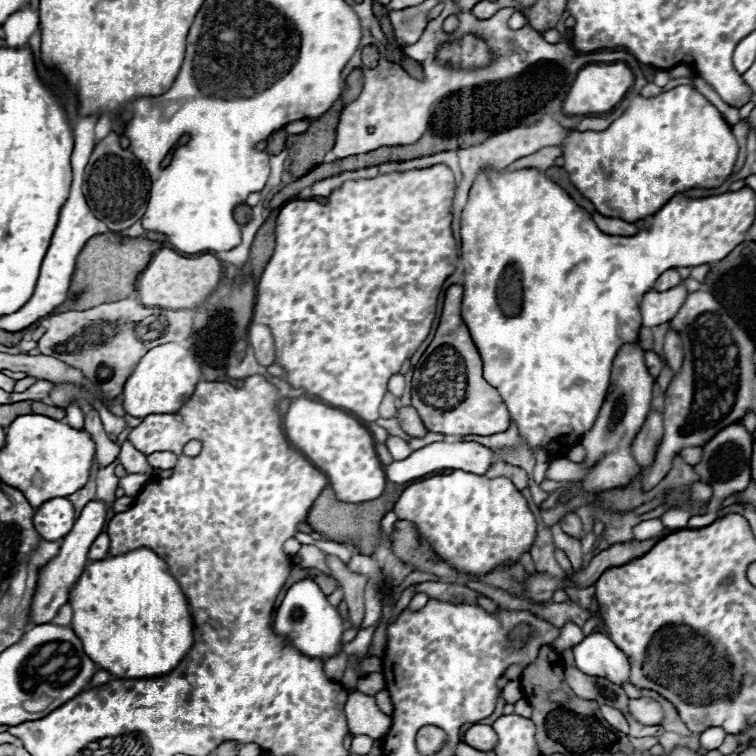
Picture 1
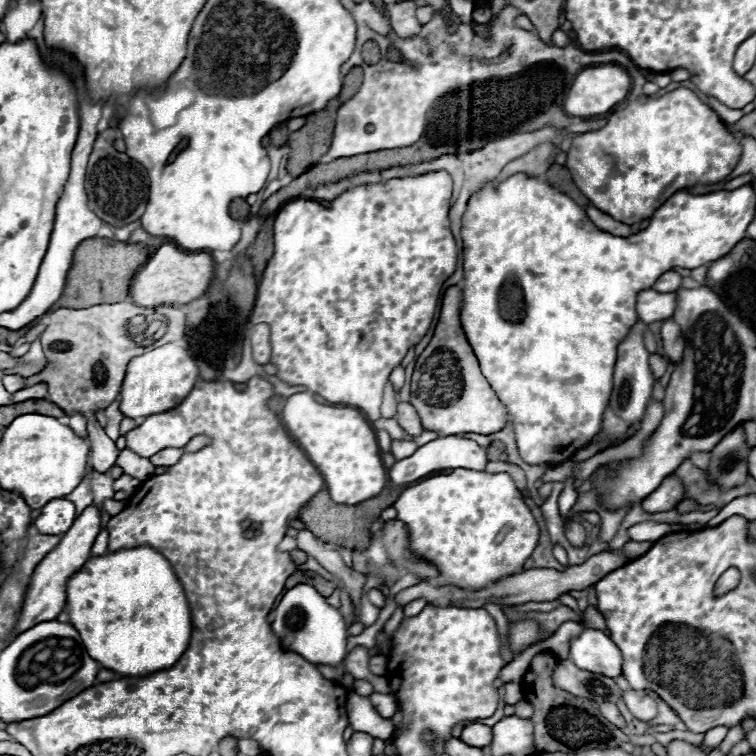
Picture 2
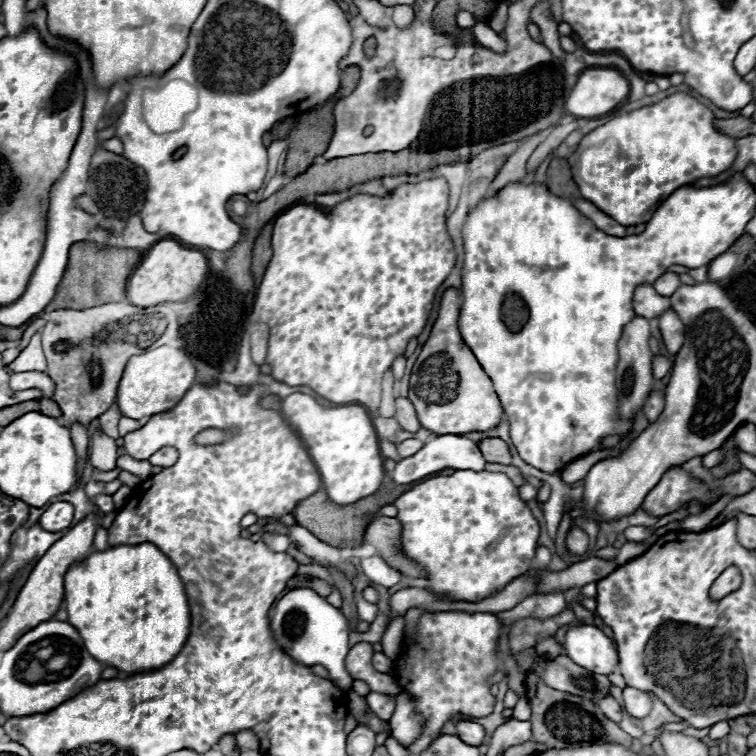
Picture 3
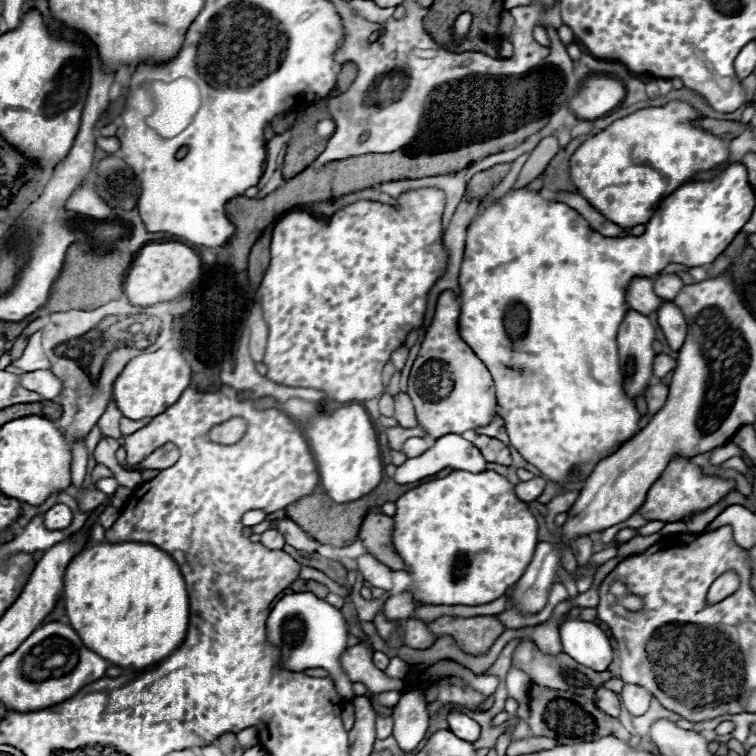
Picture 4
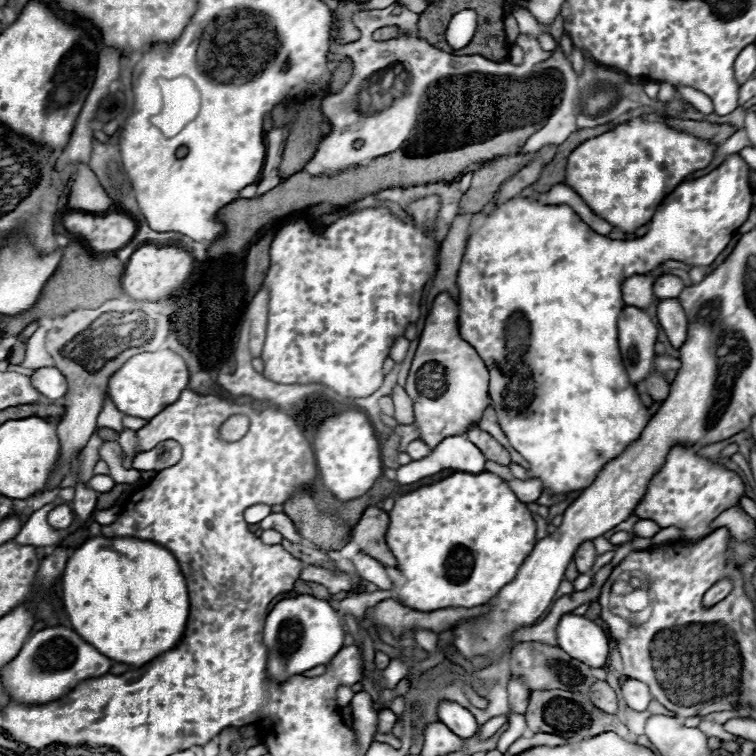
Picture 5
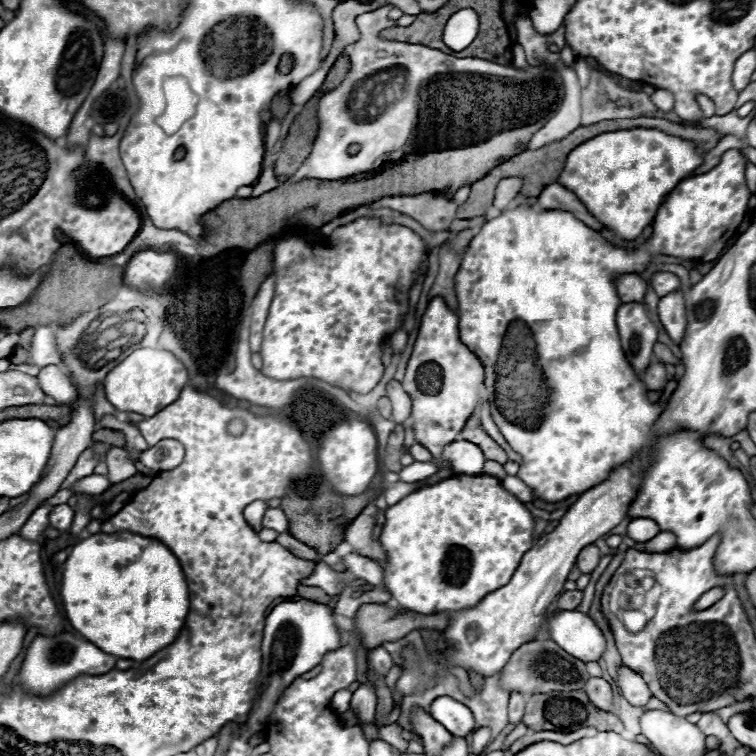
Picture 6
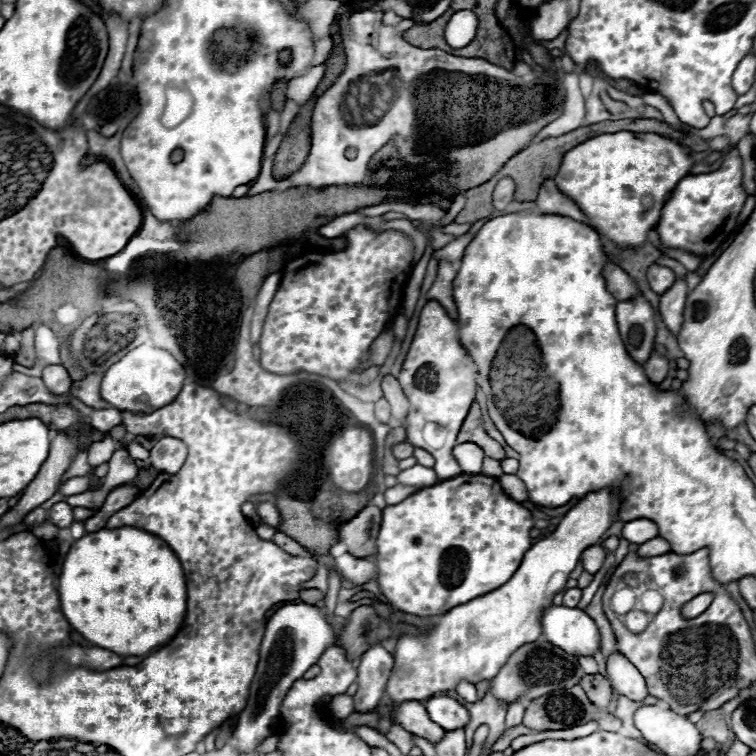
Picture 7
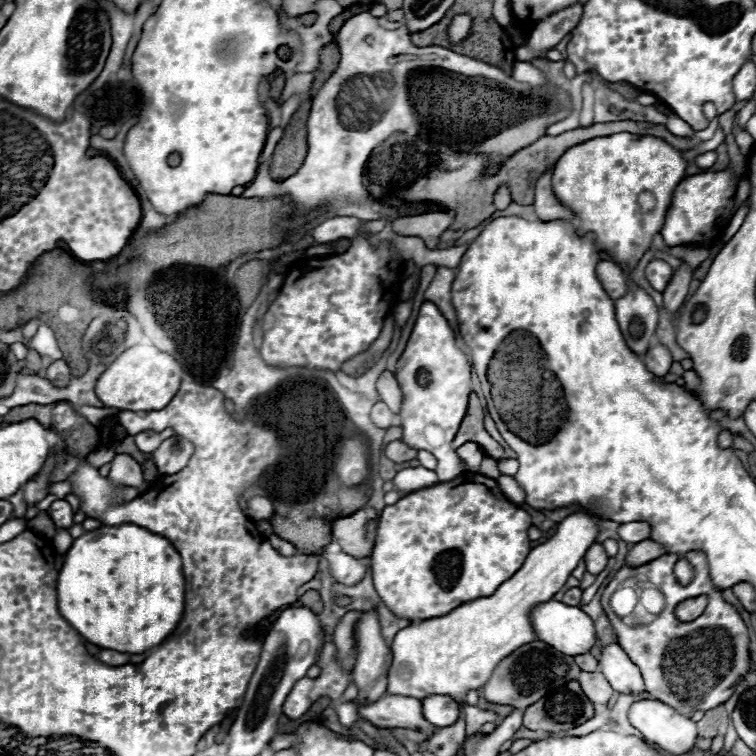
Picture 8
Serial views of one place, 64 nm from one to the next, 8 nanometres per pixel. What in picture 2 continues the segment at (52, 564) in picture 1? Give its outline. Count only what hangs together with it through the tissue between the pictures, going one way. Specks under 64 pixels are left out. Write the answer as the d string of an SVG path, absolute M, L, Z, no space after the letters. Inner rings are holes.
M90 504L74 520L72 528L62 536L60 544L36 566L32 582L30 582L30 588L26 592L26 600L24 600L24 606L22 606L20 620L16 624L18 632L24 632L24 630L28 630L28 628L32 628L32 626L36 626L40 622L54 620L62 612L62 608L66 604L66 584L68 584L68 578L72 574L76 574L86 564L86 560L90 558L90 548L92 548L96 536L100 534L100 530L102 530L102 512L100 512L98 506Z

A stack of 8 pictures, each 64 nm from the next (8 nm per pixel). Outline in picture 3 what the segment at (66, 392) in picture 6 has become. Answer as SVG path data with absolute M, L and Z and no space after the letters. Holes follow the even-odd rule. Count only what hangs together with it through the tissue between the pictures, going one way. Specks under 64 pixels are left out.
M18 372L10 376L10 388L12 390L28 390L28 388L40 388L46 398L52 396L52 380L48 380L46 372Z

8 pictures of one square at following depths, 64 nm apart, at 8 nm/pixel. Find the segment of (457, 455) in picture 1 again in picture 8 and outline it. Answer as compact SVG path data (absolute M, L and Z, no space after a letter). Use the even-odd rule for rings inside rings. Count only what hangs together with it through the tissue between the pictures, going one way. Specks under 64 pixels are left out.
M462 444L456 454L460 456L460 460L468 466L470 472L478 472L480 470L480 462L484 458L484 452L480 450L478 444ZM422 466L418 468L404 468L394 476L394 488L396 490L422 490L434 486L434 470L426 470Z

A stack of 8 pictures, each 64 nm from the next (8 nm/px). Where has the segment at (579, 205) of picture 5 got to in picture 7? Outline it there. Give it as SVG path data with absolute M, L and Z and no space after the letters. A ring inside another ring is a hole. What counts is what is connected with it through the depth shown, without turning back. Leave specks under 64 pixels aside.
M546 180L542 184L538 198L536 198L536 208L540 214L560 214L560 216L570 216L578 222L590 224L588 216L578 208L578 204L572 198L568 198L566 194L558 190L554 180Z

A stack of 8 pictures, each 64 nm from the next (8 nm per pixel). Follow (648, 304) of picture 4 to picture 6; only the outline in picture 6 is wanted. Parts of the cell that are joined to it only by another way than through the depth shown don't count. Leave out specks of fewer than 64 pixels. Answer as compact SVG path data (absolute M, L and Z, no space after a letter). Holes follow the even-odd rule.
M624 274L616 282L616 290L622 302L644 302L648 282L642 280L638 274Z

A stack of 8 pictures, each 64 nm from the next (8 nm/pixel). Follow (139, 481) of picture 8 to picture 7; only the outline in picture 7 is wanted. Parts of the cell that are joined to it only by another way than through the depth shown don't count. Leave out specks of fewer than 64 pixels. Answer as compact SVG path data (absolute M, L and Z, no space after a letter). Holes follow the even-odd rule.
M116 450L116 452L112 454L112 458L108 460L108 464L110 464L110 470L108 470L108 474L102 478L102 480L104 480L102 488L100 488L98 492L94 492L94 494L88 494L88 500L82 500L82 498L80 498L80 502L78 502L78 498L74 496L74 498L72 498L74 504L70 504L70 506L74 506L74 508L76 508L76 506L98 508L98 506L102 504L104 496L106 496L112 488L116 488L116 486L120 486L120 484L126 484L126 482L132 482L132 480L136 478L136 474L138 474L136 464L134 464L134 460L128 456L126 450Z

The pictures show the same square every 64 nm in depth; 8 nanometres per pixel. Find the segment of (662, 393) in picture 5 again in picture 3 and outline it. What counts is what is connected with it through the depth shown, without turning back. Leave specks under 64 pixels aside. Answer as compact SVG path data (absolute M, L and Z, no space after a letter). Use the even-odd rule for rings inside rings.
M650 392L646 404L644 404L644 414L648 418L648 424L654 424L658 416L664 410L664 394L662 392Z

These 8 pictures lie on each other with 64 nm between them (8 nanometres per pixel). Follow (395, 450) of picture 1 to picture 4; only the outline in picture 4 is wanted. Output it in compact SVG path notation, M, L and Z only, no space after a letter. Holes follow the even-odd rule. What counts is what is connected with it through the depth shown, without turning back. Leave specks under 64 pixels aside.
M408 438L402 446L402 452L406 456L420 456L420 452L424 452L424 448L428 448L428 442L424 438Z

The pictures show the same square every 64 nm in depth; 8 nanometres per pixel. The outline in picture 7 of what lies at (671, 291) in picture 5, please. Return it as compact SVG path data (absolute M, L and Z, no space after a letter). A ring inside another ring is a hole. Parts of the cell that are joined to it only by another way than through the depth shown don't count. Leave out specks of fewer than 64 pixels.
M654 264L648 268L648 282L656 294L664 294L676 282L676 274L670 268Z

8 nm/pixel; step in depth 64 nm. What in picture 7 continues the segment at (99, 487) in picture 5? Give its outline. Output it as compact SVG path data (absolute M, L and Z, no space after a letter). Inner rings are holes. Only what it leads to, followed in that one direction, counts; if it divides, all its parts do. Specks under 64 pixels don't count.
M78 476L78 478L72 478L68 482L64 482L58 490L64 494L64 496L72 496L72 494L82 494L86 490L94 490L98 478L90 478L90 476Z

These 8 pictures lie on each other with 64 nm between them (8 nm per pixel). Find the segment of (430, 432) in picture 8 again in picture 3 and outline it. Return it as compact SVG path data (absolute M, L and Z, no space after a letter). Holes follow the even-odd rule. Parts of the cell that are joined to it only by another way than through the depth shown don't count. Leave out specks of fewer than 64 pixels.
M448 288L440 300L440 312L434 322L432 334L424 344L410 376L408 398L416 406L422 428L434 434L466 434L472 430L486 432L496 428L504 414L490 378L484 374L472 350L460 336L458 314L460 290Z

